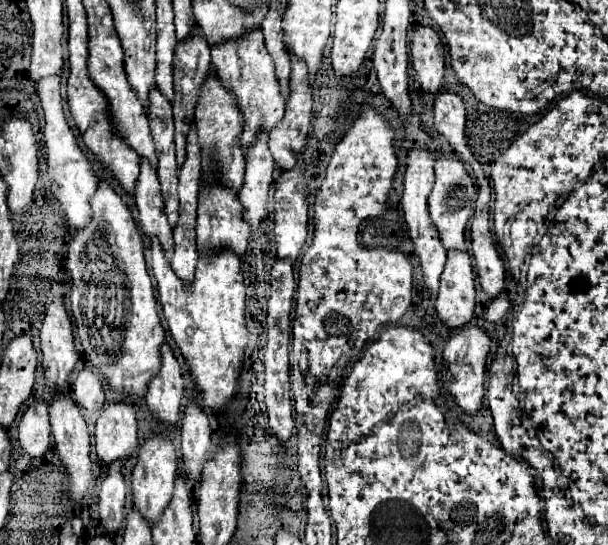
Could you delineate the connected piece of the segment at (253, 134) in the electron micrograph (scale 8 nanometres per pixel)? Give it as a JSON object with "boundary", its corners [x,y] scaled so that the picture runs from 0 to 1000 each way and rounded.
{"boundary":[[[421,55],[401,70],[349,88],[349,117],[359,143],[365,143],[365,158],[372,158],[378,172],[391,172],[391,194],[398,194],[398,209],[405,209],[405,239],[398,239],[398,279],[405,283],[414,261],[424,257],[424,246],[438,242],[444,250],[444,239],[457,228],[467,202],[467,183],[451,136],[451,114],[434,88],[431,59]]]}

